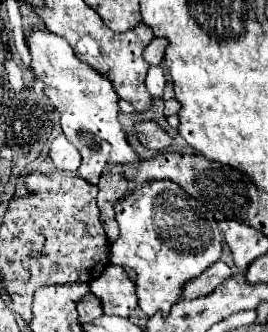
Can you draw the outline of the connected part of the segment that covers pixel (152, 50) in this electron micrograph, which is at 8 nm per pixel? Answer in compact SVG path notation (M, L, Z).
M154 38L152 42L150 42L150 46L148 46L148 50L146 50L146 56L152 56L154 54L154 58L148 58L148 62L152 62L152 64L160 64L162 60L164 60L164 50L166 50L166 42L162 42L162 38Z

